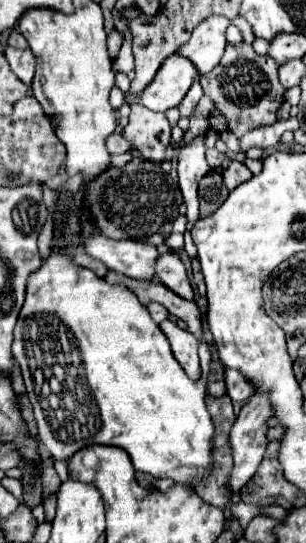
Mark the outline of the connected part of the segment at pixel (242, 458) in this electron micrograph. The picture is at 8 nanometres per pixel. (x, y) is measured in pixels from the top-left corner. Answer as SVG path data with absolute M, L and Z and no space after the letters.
M251 396L245 406L241 408L235 424L231 426L231 436L229 436L229 444L231 444L231 456L233 456L233 470L231 470L231 476L229 476L229 484L227 488L231 488L231 494L239 492L243 488L243 484L247 484L251 480L251 476L255 474L261 458L263 458L263 452L265 452L265 446L267 446L267 438L265 438L265 432L267 432L267 426L265 426L265 420L271 416L271 410L269 410L269 402L267 402L267 396Z

